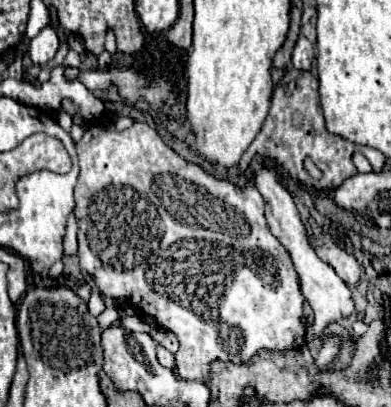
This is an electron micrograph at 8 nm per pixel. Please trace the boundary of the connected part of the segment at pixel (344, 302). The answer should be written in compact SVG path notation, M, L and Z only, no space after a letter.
M263 167L257 173L257 183L255 185L257 185L259 193L265 199L265 219L267 219L267 225L269 225L271 233L281 241L281 245L289 251L291 261L293 261L293 267L295 267L297 277L299 277L301 293L309 301L309 305L311 305L311 309L315 313L315 323L311 323L307 327L307 341L305 341L305 345L309 347L311 355L315 355L317 349L319 349L319 337L321 337L323 327L329 321L335 321L339 317L347 317L347 315L351 315L355 311L353 309L353 301L351 301L351 291L337 277L337 273L327 263L323 263L317 257L317 253L313 251L313 247L309 245L309 237L307 237L307 231L305 231L305 225L303 225L301 215L297 211L297 205L295 205L293 197L289 195L289 191L285 187L281 187L275 171Z

